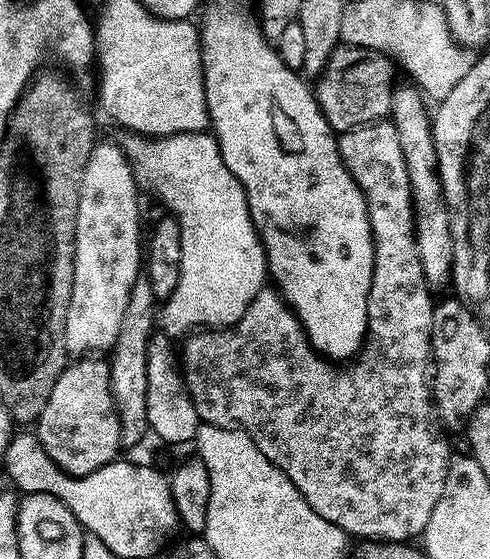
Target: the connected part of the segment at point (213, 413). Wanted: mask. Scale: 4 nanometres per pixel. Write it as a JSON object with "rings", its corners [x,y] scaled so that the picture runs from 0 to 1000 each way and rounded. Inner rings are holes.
{"rings":[[[790,213],[769,215],[755,222],[731,222],[710,236],[692,238],[690,263],[712,315],[718,315],[722,326],[731,326],[731,333],[743,342],[755,390],[755,411],[763,426],[763,490],[751,528],[751,596],[743,599],[743,621],[727,631],[716,648],[704,649],[700,655],[655,637],[629,610],[629,599],[620,596],[612,571],[598,562],[578,530],[563,521],[561,513],[541,512],[522,528],[518,540],[510,540],[502,562],[494,562],[494,569],[486,569],[486,576],[478,576],[467,587],[394,592],[373,610],[378,615],[376,630],[371,623],[371,664],[384,703],[392,707],[410,753],[420,758],[443,758],[455,766],[492,766],[518,791],[518,798],[527,798],[527,805],[535,805],[535,812],[543,812],[543,819],[551,819],[551,826],[559,826],[559,834],[567,834],[567,841],[576,841],[584,848],[584,855],[592,855],[592,862],[600,862],[600,869],[616,884],[616,891],[624,891],[624,898],[633,898],[633,905],[651,923],[665,927],[665,934],[682,934],[682,941],[690,941],[718,962],[735,959],[733,962],[743,966],[841,970],[847,968],[847,959],[851,964],[863,953],[869,934],[878,934],[878,919],[886,919],[886,905],[894,905],[894,891],[902,891],[918,821],[916,789],[912,785],[906,789],[898,782],[900,767],[886,750],[882,728],[878,660],[882,657],[884,524],[861,490],[861,469],[853,462],[849,381],[841,369],[841,335],[837,318],[829,311],[829,283],[820,283],[820,254],[812,254],[812,233]]]}

